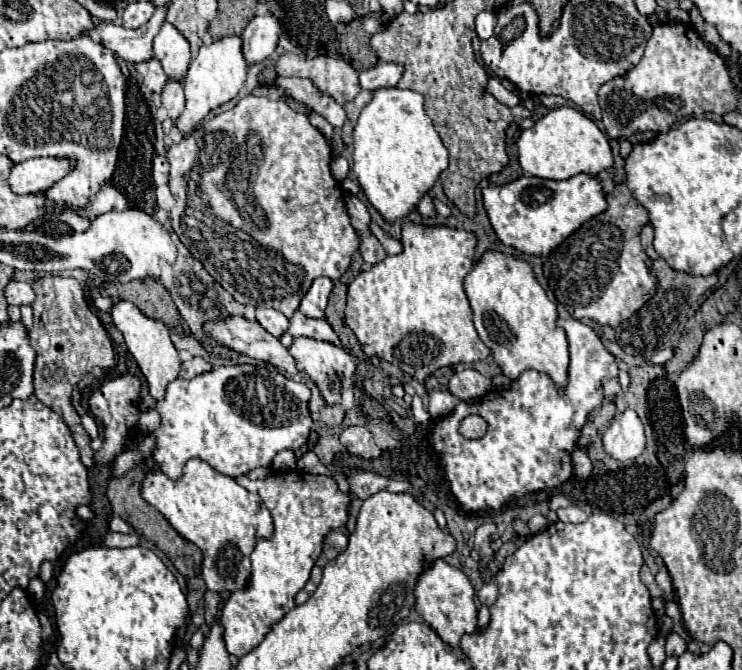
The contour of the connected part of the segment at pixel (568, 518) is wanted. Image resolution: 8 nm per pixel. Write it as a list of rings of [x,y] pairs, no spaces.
[[[577,505],[557,509],[557,515],[558,520],[563,523],[583,523],[587,519],[587,515]]]

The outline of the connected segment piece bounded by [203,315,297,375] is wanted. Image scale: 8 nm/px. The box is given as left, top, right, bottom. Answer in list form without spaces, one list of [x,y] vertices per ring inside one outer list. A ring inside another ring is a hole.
[[[227,315],[223,319],[217,319],[217,321],[205,321],[203,323],[203,331],[217,343],[217,345],[223,345],[235,353],[245,353],[253,359],[259,359],[259,361],[265,361],[273,367],[277,367],[281,373],[291,373],[295,375],[297,373],[297,367],[295,367],[295,359],[289,355],[289,351],[279,343],[279,339],[275,339],[273,335],[269,335],[257,321],[249,321],[245,317],[237,317],[237,315]]]

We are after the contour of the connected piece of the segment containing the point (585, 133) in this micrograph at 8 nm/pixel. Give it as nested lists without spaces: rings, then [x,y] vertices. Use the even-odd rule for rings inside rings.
[[[559,107],[539,119],[531,129],[521,131],[517,139],[519,165],[525,175],[541,179],[569,179],[577,173],[597,175],[613,165],[613,155],[607,137],[601,129],[573,107]]]

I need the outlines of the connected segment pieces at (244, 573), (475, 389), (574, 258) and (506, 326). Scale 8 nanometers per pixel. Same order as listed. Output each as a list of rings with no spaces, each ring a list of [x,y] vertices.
[[[189,459],[181,479],[177,481],[169,479],[161,469],[149,469],[141,483],[141,495],[181,537],[203,551],[203,579],[207,589],[215,593],[233,593],[247,583],[251,573],[249,555],[257,539],[267,539],[273,533],[271,513],[261,503],[259,495],[253,493],[251,501],[247,489],[237,485],[231,477],[213,471],[213,467],[203,459]]]
[[[463,369],[449,379],[447,389],[451,395],[463,401],[473,399],[473,397],[483,397],[491,389],[491,379],[483,377],[475,369]]]
[[[625,183],[615,185],[613,193],[607,195],[607,203],[607,211],[591,217],[543,257],[543,273],[549,281],[549,289],[571,317],[617,327],[651,299],[657,281],[649,267],[651,259],[639,239],[641,227],[649,223],[645,207],[635,201]]]
[[[485,251],[481,259],[473,265],[473,269],[463,279],[465,293],[469,297],[473,309],[475,329],[481,341],[491,349],[495,363],[503,369],[503,375],[509,379],[517,379],[523,371],[535,369],[547,373],[561,389],[567,385],[567,367],[569,367],[569,349],[565,331],[557,327],[557,307],[549,301],[543,287],[537,283],[531,265],[523,259],[517,259],[499,251]]]

